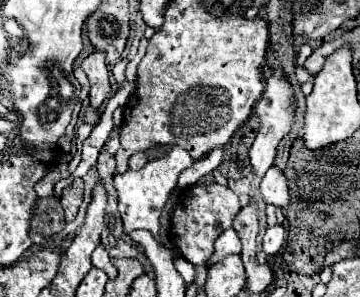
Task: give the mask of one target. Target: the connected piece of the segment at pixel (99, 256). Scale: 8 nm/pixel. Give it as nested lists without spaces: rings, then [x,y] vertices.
[[[101,245],[93,251],[93,265],[95,265],[97,269],[103,269],[111,281],[117,279],[117,269],[115,269],[115,265],[111,263],[107,251],[105,251]]]

